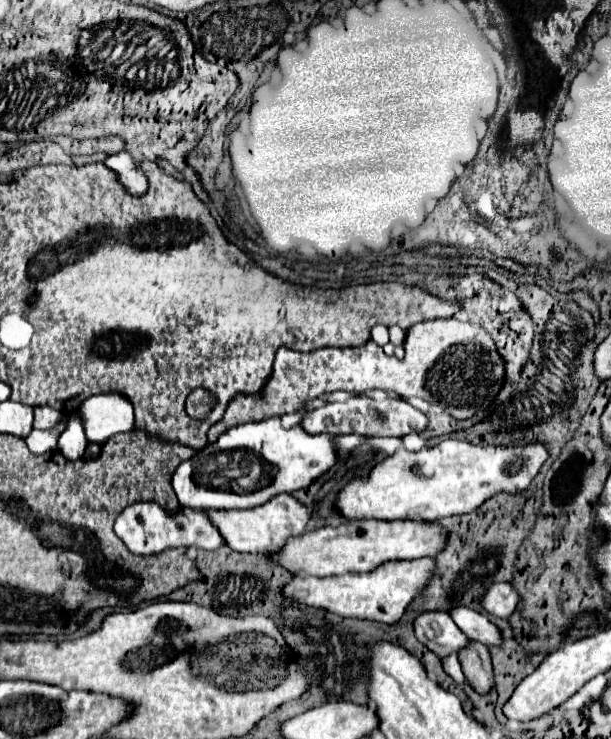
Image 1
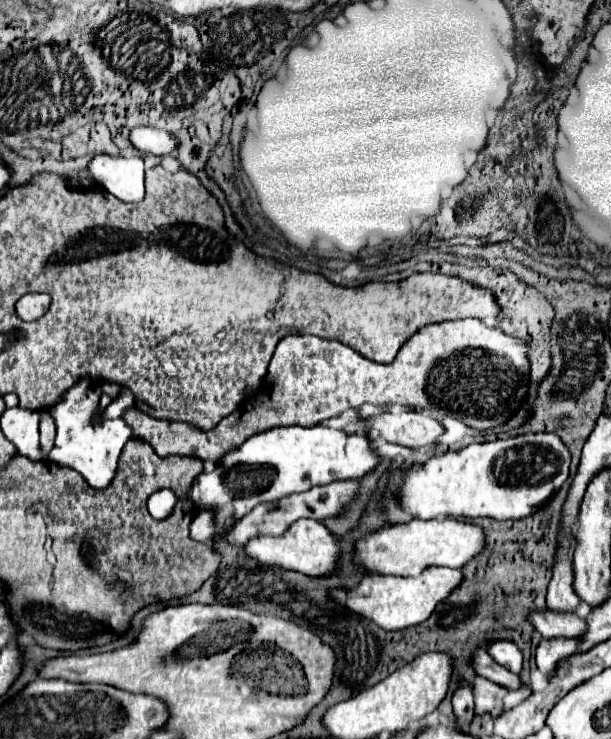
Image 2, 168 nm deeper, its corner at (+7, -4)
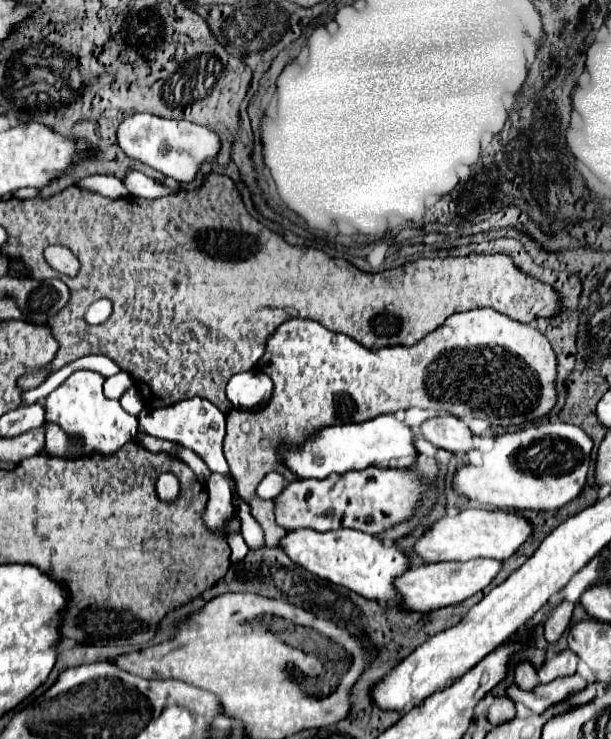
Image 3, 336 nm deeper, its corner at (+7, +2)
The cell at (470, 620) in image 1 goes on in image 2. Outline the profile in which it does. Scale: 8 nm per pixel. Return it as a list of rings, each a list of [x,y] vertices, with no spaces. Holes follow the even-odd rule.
[[[491,639],[485,643],[487,653],[505,669],[519,673],[521,671],[521,663],[523,663],[523,655],[519,651],[519,647],[515,647],[511,641],[507,639]]]

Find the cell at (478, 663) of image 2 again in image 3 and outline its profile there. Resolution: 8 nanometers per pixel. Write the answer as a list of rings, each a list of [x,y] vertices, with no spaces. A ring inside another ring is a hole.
[[[571,675],[571,677],[561,677],[557,681],[551,681],[547,685],[537,685],[533,691],[523,691],[517,685],[509,687],[509,697],[519,703],[529,707],[535,713],[543,713],[545,709],[565,701],[573,693],[579,693],[579,689],[585,689],[589,685],[587,679],[581,675]]]

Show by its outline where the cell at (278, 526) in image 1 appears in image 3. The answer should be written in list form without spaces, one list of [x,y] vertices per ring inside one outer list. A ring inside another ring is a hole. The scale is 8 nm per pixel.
[[[295,529],[281,539],[281,549],[285,549],[285,553],[297,565],[321,579],[347,587],[357,595],[373,599],[377,603],[385,603],[391,607],[401,605],[401,595],[397,593],[395,579],[411,567],[411,557],[395,545],[383,545],[379,537],[365,535],[353,529],[339,529],[327,533],[319,533],[313,529]]]

